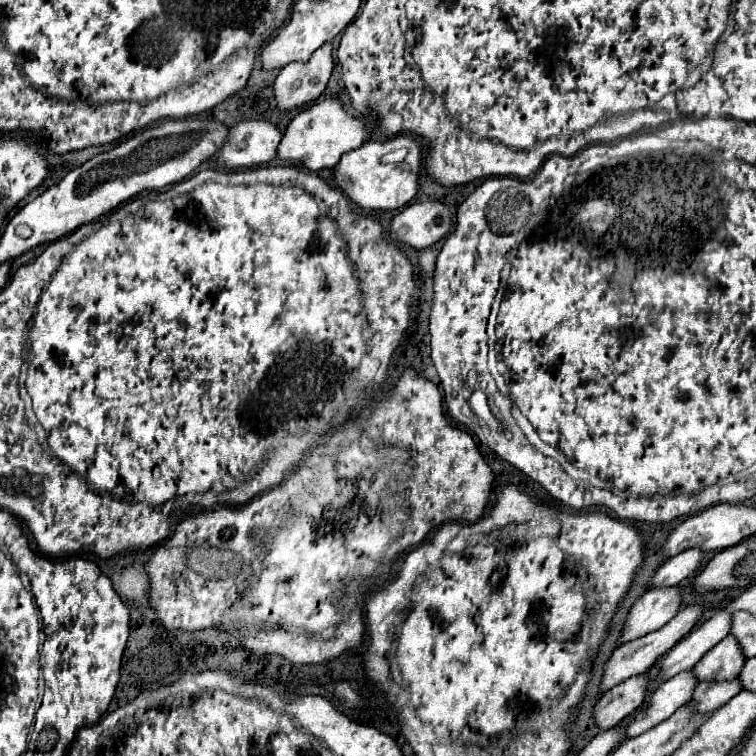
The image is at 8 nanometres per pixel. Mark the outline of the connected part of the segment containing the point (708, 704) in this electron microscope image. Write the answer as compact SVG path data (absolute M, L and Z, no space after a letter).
M734 679L734 681L704 681L704 683L696 685L690 701L696 701L696 713L710 715L712 711L726 705L740 691L742 691L742 685L738 679Z

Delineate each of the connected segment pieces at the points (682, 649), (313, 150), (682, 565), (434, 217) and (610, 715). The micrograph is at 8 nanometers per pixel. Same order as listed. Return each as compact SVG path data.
M720 611L682 637L658 663L658 679L668 681L682 671L690 671L706 651L730 633L732 613Z
M324 99L320 103L314 103L308 109L300 111L290 121L290 125L278 145L276 157L286 159L286 161L298 161L310 171L332 169L346 151L358 149L360 145L364 145L366 139L368 139L368 129L366 129L364 117L352 117L350 113L346 113L338 99Z
M688 549L676 557L670 557L668 561L664 561L658 567L658 571L654 573L648 587L654 589L654 587L678 585L682 579L688 579L696 573L702 559L704 559L704 551L700 551L700 549Z
M440 201L408 205L390 221L390 239L414 249L426 249L444 237L452 227L450 211Z
M638 675L626 679L622 685L616 685L608 693L604 693L594 707L596 727L602 731L616 727L624 717L628 717L632 711L636 711L636 707L642 705L646 687L648 687L646 675Z

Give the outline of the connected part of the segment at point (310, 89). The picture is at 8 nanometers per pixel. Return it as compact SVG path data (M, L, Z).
M332 43L318 49L308 63L286 65L274 81L276 105L286 111L316 101L326 89L332 67Z

